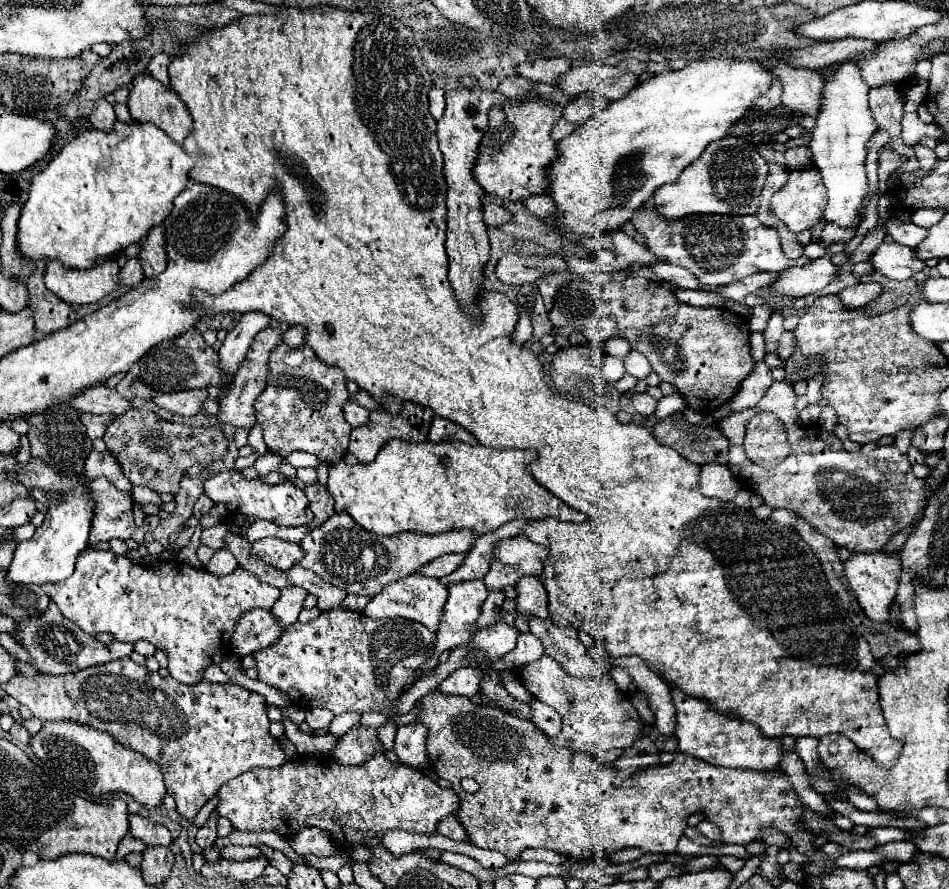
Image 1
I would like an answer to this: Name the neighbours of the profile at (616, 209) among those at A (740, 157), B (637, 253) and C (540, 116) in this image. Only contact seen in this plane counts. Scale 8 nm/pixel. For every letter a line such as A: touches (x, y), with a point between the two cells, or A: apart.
A: touches (689, 163)
B: touches (610, 230)
C: touches (550, 164)

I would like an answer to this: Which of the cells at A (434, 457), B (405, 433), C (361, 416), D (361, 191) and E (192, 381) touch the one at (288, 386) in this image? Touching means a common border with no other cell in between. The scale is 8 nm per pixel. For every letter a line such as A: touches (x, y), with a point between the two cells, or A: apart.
A: touches (336, 462)
B: touches (349, 439)
C: touches (343, 417)
D: touches (326, 362)
E: apart

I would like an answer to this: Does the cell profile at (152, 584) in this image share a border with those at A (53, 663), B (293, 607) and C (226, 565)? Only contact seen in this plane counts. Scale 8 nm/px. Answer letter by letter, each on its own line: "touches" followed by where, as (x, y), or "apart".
A: touches (71, 619)
B: touches (276, 600)
C: touches (217, 575)

